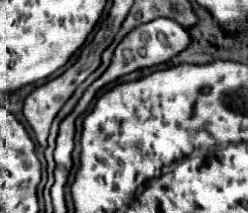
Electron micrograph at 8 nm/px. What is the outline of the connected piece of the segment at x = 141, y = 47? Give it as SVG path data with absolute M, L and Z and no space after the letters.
M166 17L154 19L154 21L146 23L146 25L140 25L138 29L132 29L132 31L120 41L120 45L116 47L110 67L102 73L102 77L100 77L98 81L92 83L92 97L96 95L96 91L98 91L102 85L106 85L106 83L110 83L110 81L122 77L122 75L128 75L128 73L132 73L132 71L136 71L136 69L142 69L142 67L154 67L154 65L160 65L160 63L170 61L172 57L176 57L178 53L182 53L190 43L192 43L190 31L188 31L186 27L182 27L178 21L166 19Z

